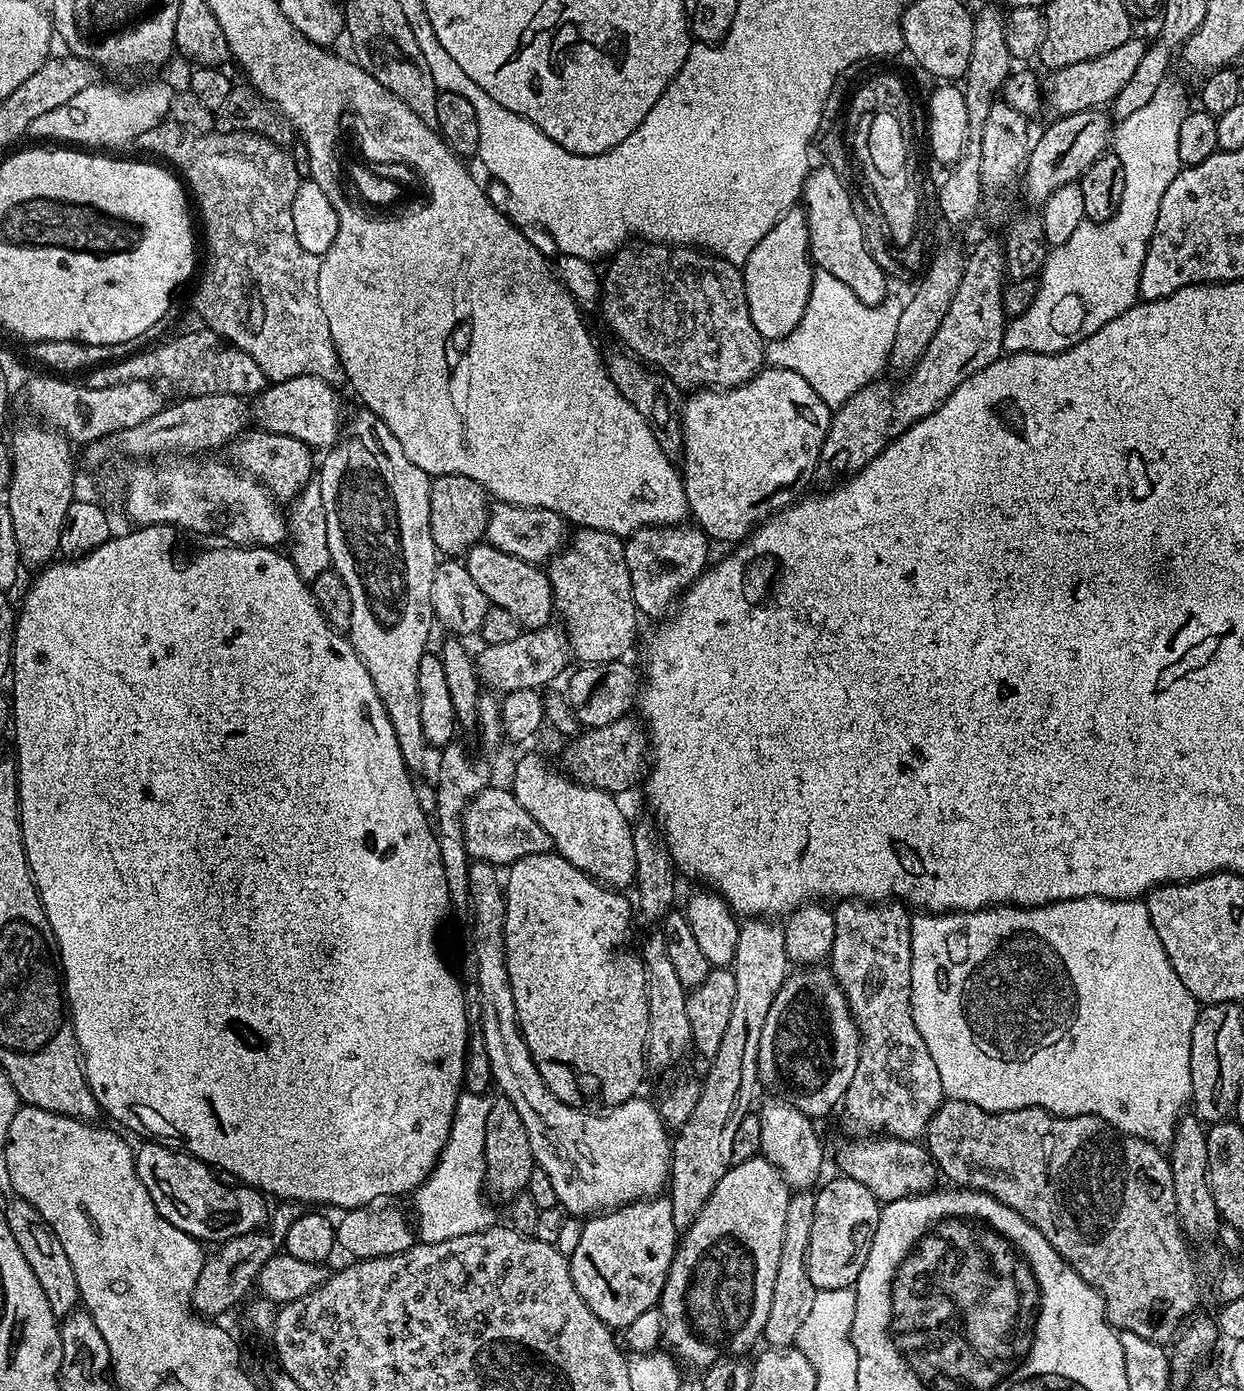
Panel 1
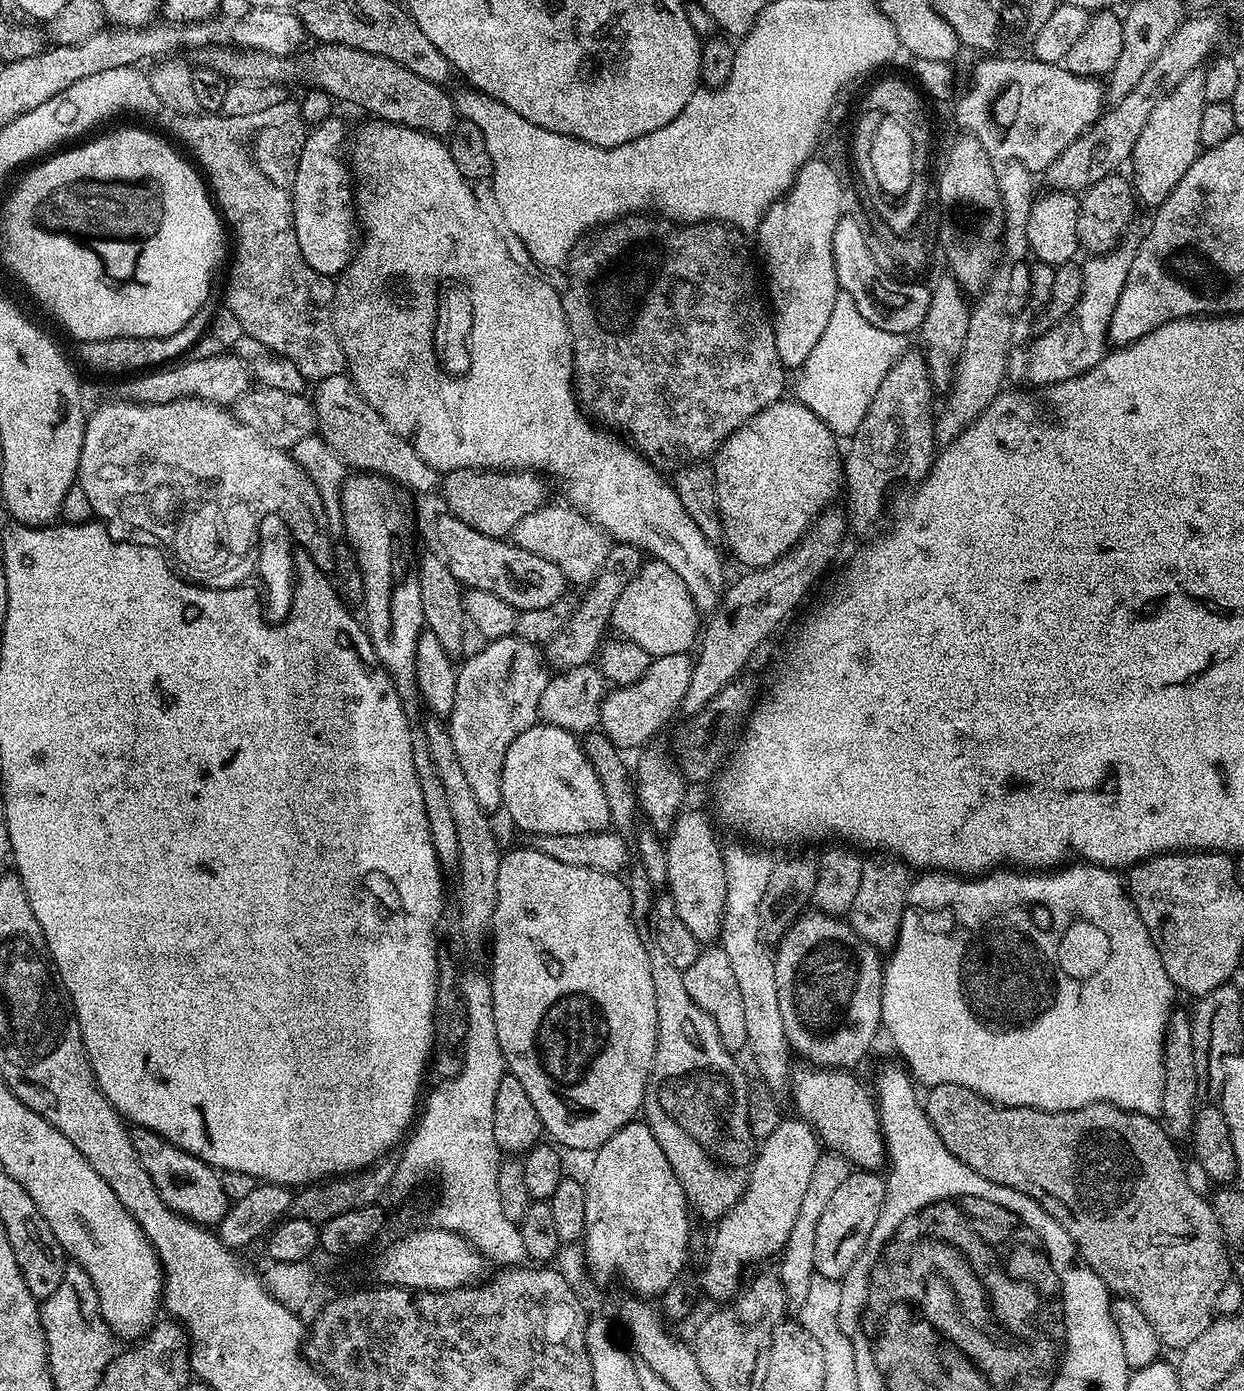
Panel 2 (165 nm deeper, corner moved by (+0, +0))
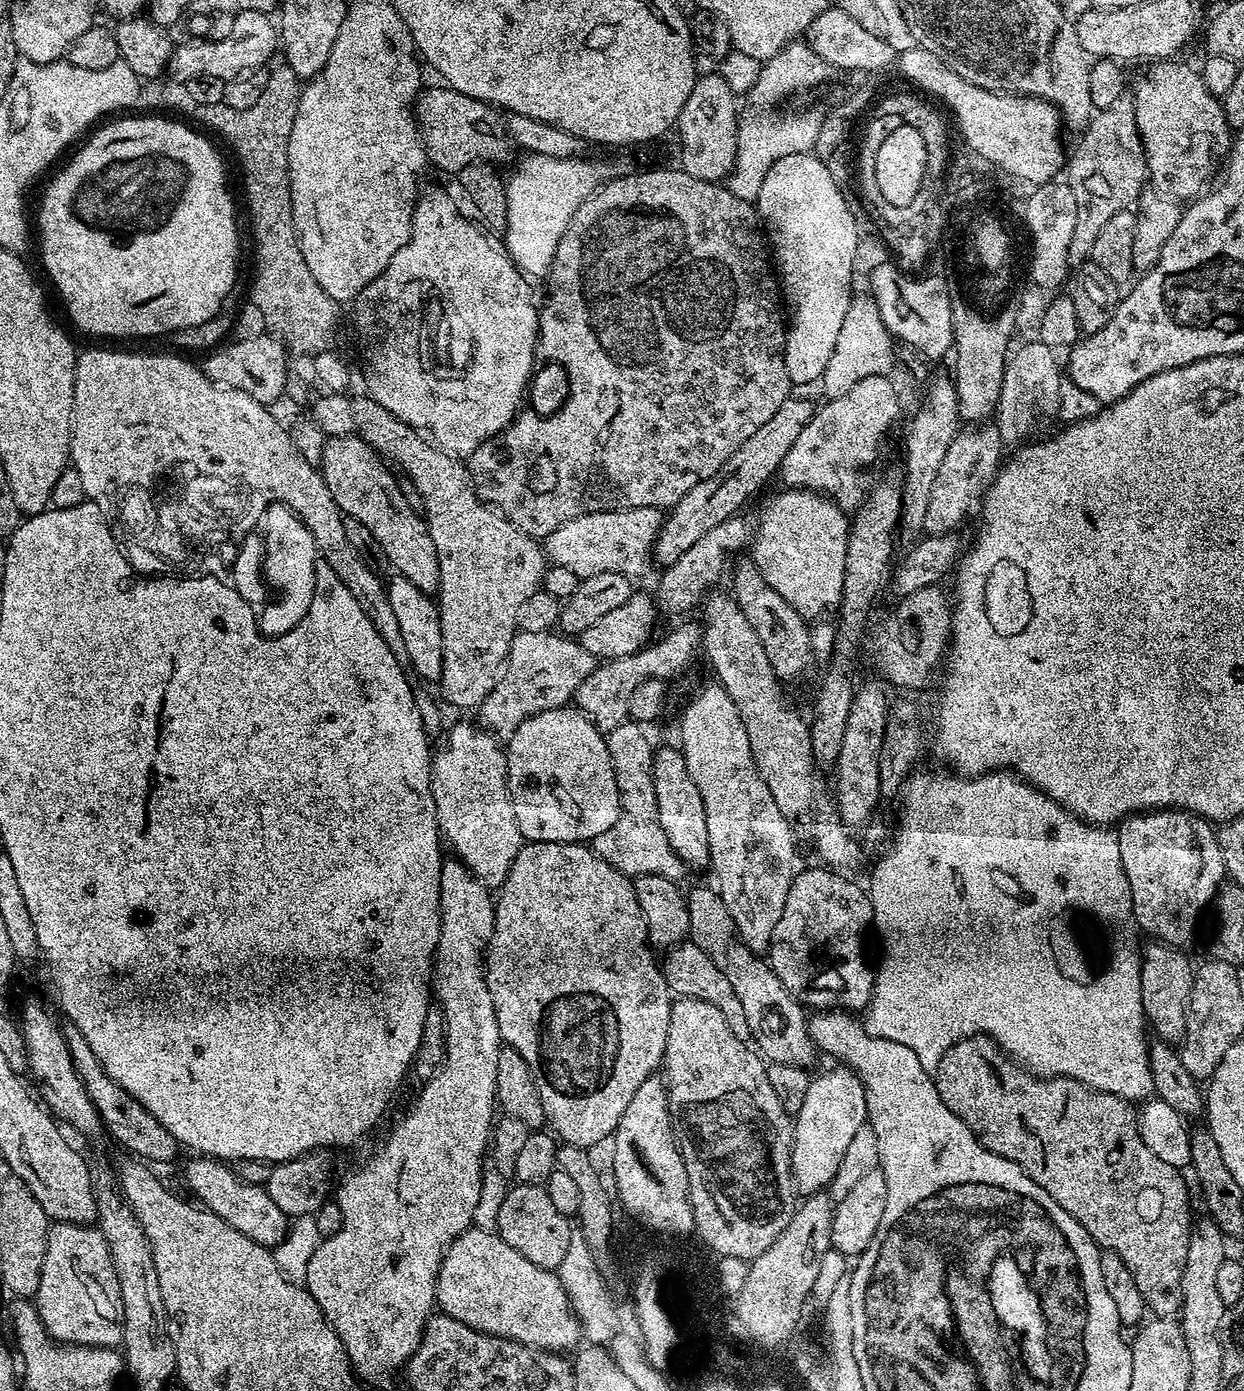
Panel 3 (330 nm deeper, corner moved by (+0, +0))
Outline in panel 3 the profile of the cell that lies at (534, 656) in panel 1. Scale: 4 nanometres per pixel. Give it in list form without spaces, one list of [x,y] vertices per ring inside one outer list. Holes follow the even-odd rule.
[[[789,398],[778,406],[774,418],[766,422],[755,434],[750,434],[730,458],[726,458],[724,468],[719,476],[711,476],[709,480],[702,481],[694,490],[690,490],[683,498],[673,506],[667,513],[663,524],[660,525],[660,532],[656,536],[654,549],[655,563],[660,566],[667,566],[678,562],[702,534],[707,534],[718,526],[718,522],[726,522],[731,516],[741,511],[740,507],[767,482],[771,476],[775,477],[780,470],[780,464],[786,458],[790,446],[794,446],[798,434],[810,422],[814,404],[808,400],[796,400]]]

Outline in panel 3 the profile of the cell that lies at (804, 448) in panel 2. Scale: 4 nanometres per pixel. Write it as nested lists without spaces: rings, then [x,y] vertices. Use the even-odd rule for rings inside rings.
[[[789,487],[783,491],[765,504],[756,528],[754,524],[750,559],[762,570],[762,578],[766,578],[805,621],[812,622],[815,616],[831,608],[833,611],[844,597],[850,520],[845,509],[819,492]]]

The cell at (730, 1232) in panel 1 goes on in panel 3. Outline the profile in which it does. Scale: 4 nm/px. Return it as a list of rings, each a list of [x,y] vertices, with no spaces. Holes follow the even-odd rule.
[[[847,1066],[832,1067],[836,1068],[811,1077],[805,1102],[794,1115],[792,1178],[797,1189],[804,1194],[823,1192],[831,1185],[854,1133],[868,1123],[866,1094],[859,1076]]]

